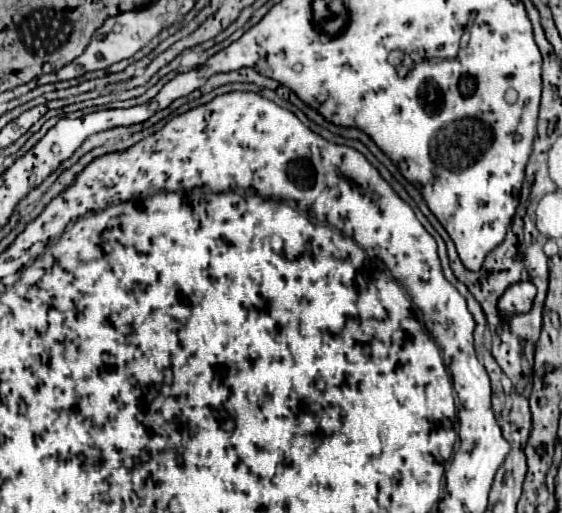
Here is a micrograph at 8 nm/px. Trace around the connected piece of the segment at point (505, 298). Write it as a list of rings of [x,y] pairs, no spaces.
[[[530,281],[514,283],[514,287],[508,287],[502,293],[502,299],[498,299],[498,311],[502,311],[502,319],[508,319],[510,315],[528,313],[532,309],[534,295],[536,287]]]

